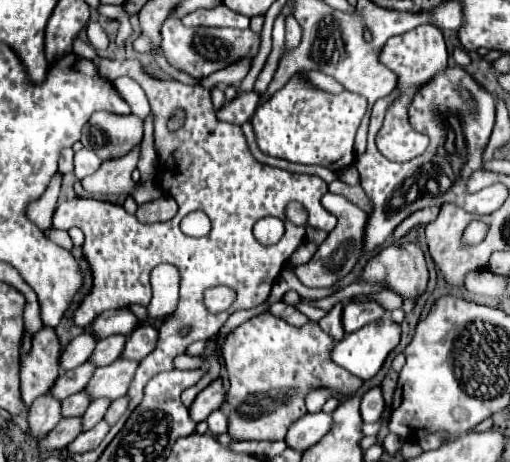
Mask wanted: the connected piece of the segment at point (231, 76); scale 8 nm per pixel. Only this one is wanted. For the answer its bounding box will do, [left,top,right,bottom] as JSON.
[202,58,250,88]

